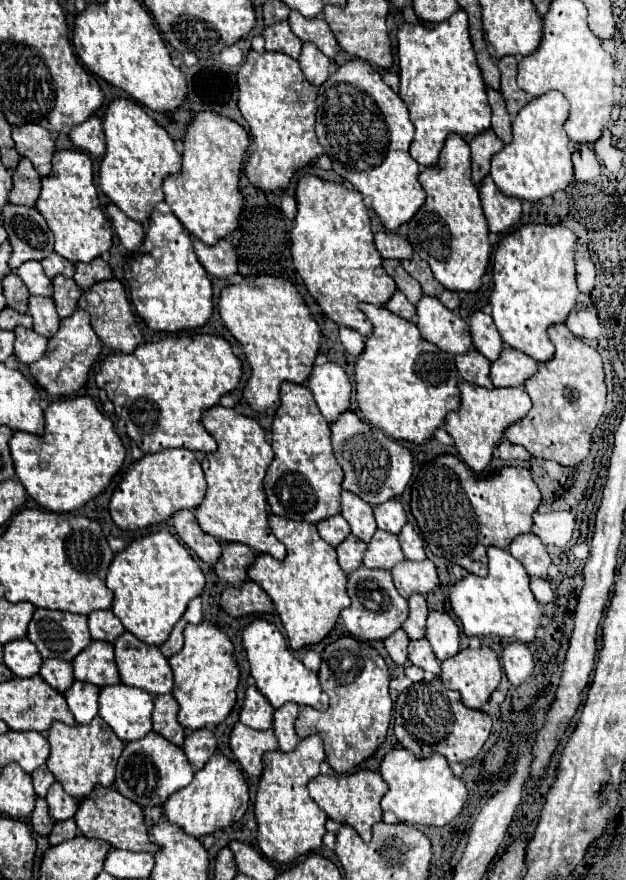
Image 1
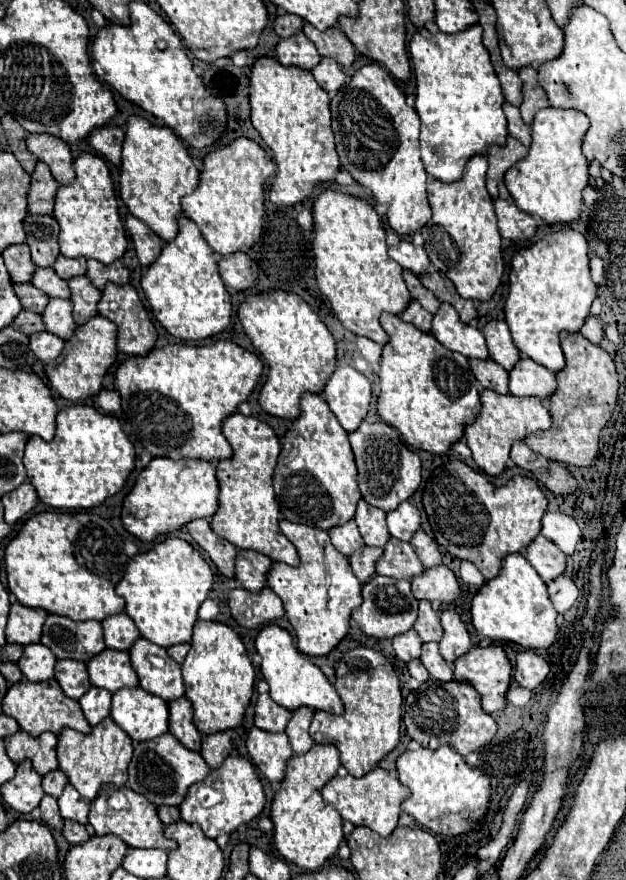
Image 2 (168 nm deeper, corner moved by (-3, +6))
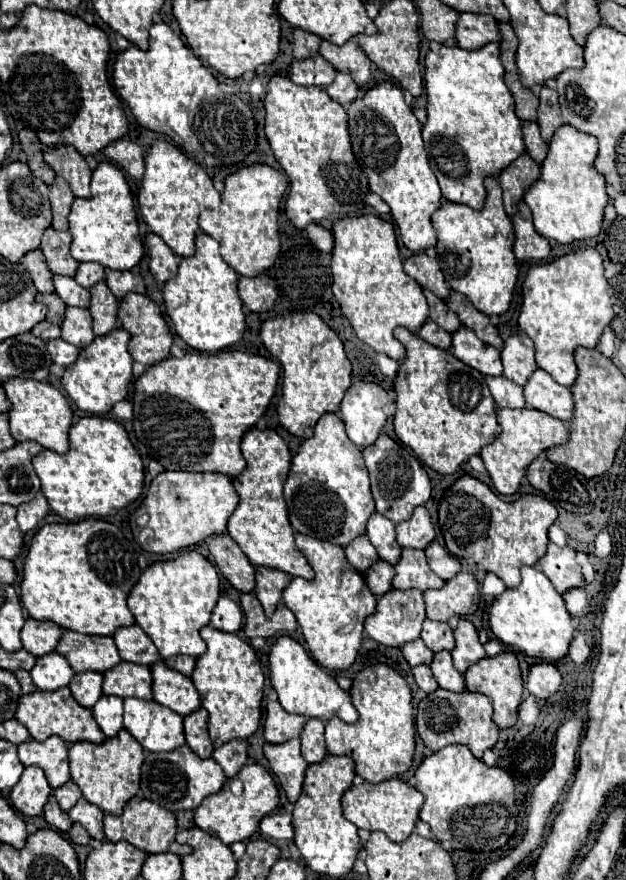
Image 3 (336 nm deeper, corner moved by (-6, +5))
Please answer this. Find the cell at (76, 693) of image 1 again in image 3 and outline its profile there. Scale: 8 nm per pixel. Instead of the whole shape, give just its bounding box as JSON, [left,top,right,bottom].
[92,696,124,738]

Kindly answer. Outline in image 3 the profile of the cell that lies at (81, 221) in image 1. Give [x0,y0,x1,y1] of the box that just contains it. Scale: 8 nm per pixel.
[70,162,144,270]

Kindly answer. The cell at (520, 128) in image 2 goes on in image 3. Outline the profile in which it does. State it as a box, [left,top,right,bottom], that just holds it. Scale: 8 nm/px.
[522,122,548,164]

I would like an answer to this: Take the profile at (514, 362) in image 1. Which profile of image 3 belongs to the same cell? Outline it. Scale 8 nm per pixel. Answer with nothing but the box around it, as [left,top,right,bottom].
[524,368,574,422]

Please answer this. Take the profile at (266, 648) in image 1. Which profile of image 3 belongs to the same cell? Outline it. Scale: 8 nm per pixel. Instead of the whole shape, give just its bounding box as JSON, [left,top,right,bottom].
[270,636,358,724]

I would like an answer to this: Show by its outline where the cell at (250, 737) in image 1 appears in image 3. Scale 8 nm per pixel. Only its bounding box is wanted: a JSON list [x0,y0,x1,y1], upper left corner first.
[264,740,308,804]

